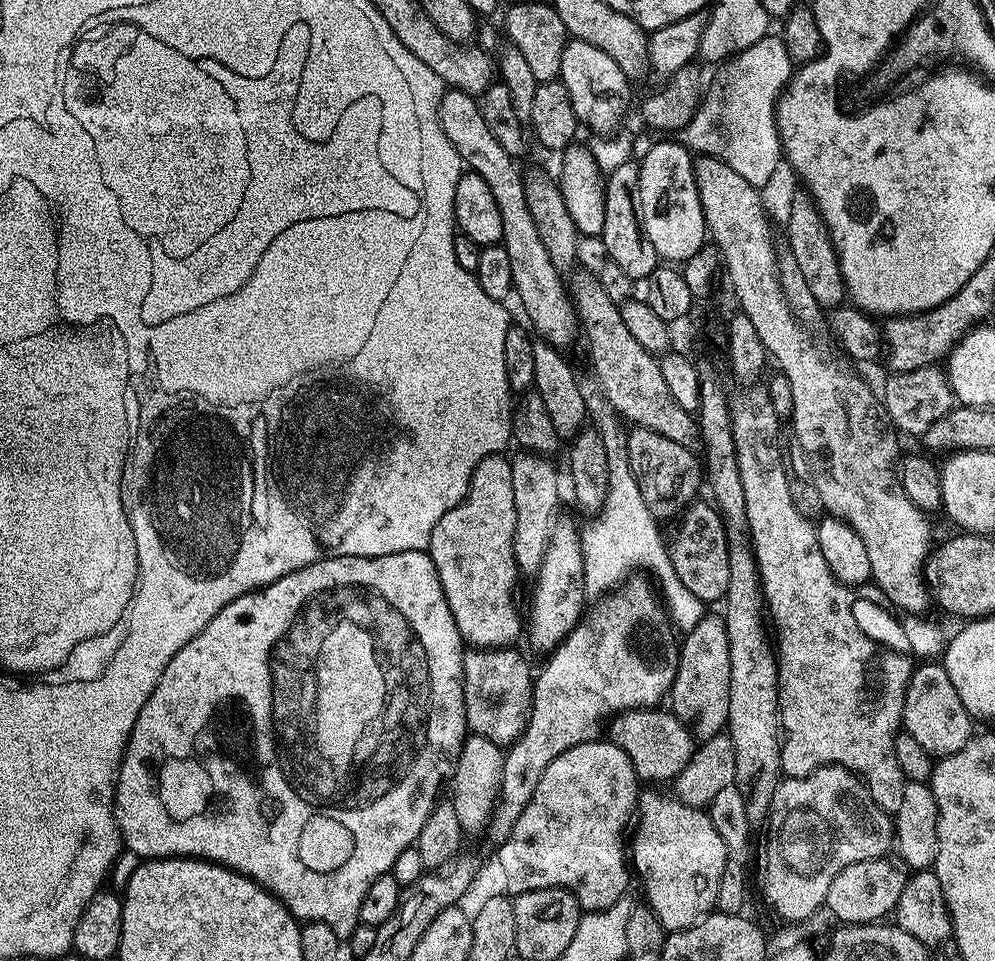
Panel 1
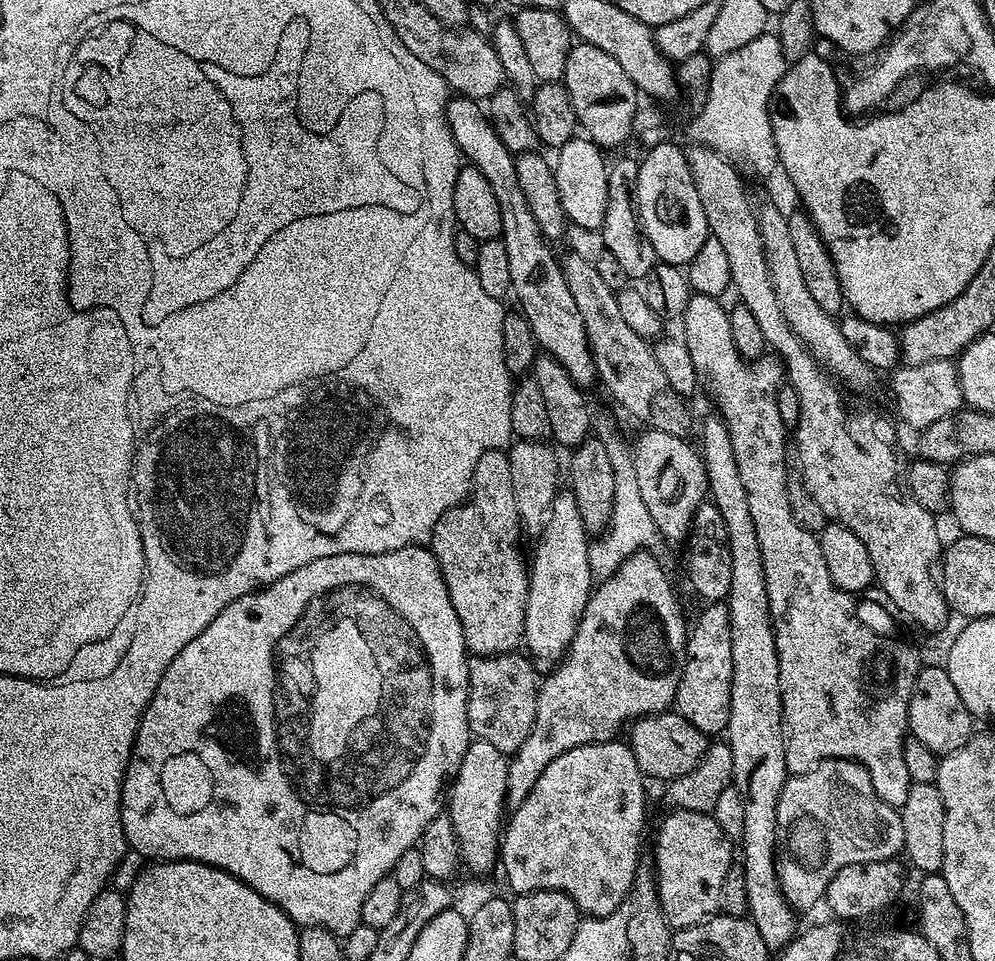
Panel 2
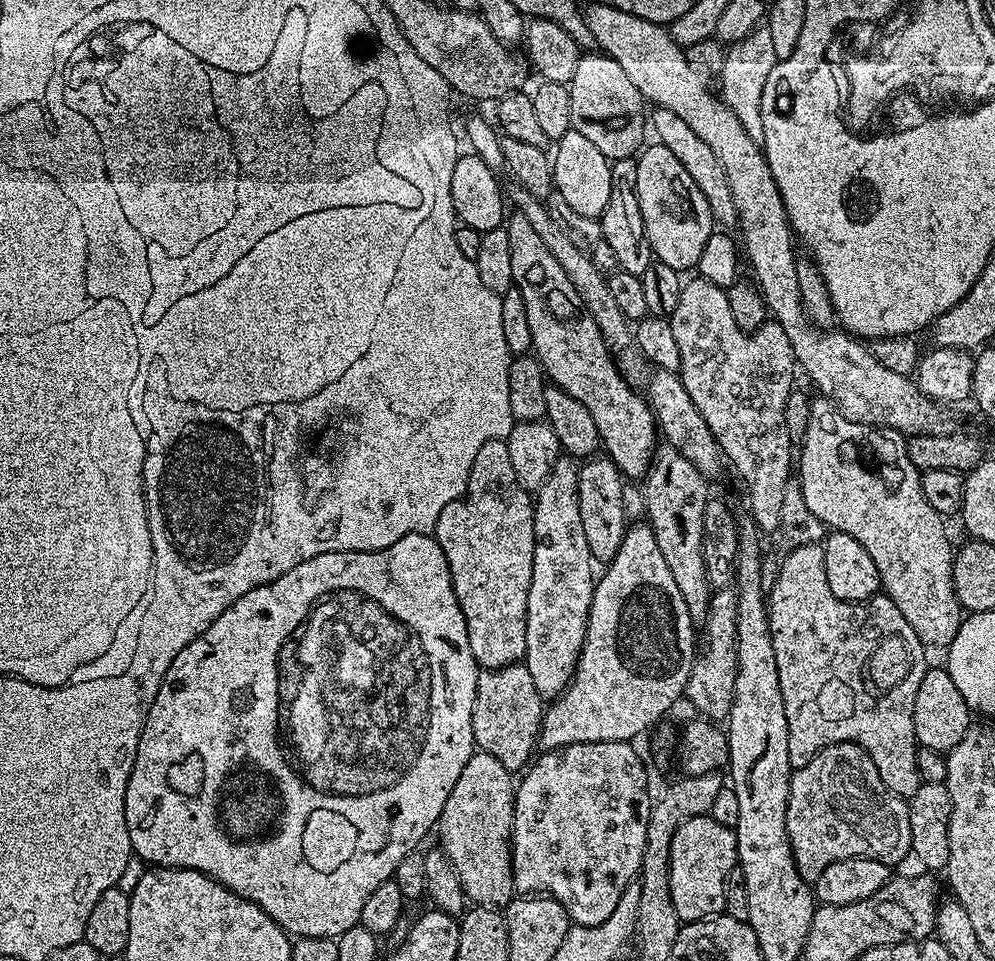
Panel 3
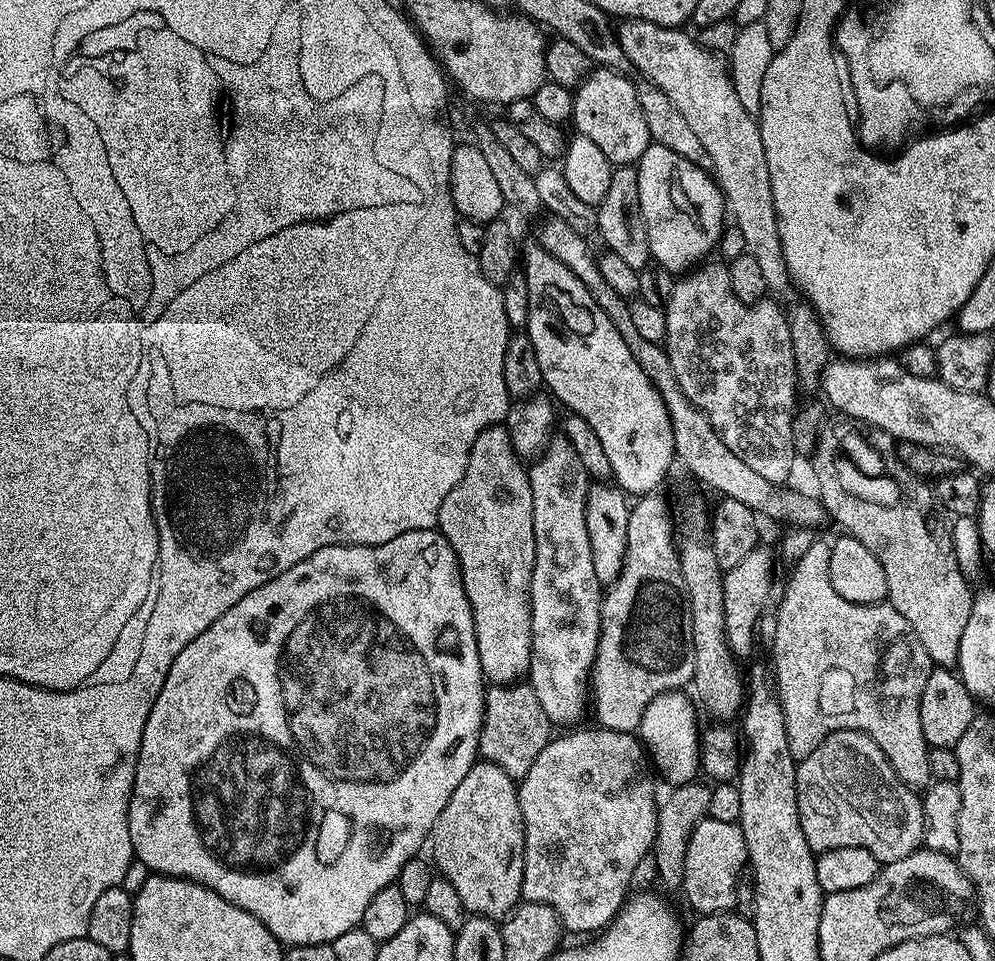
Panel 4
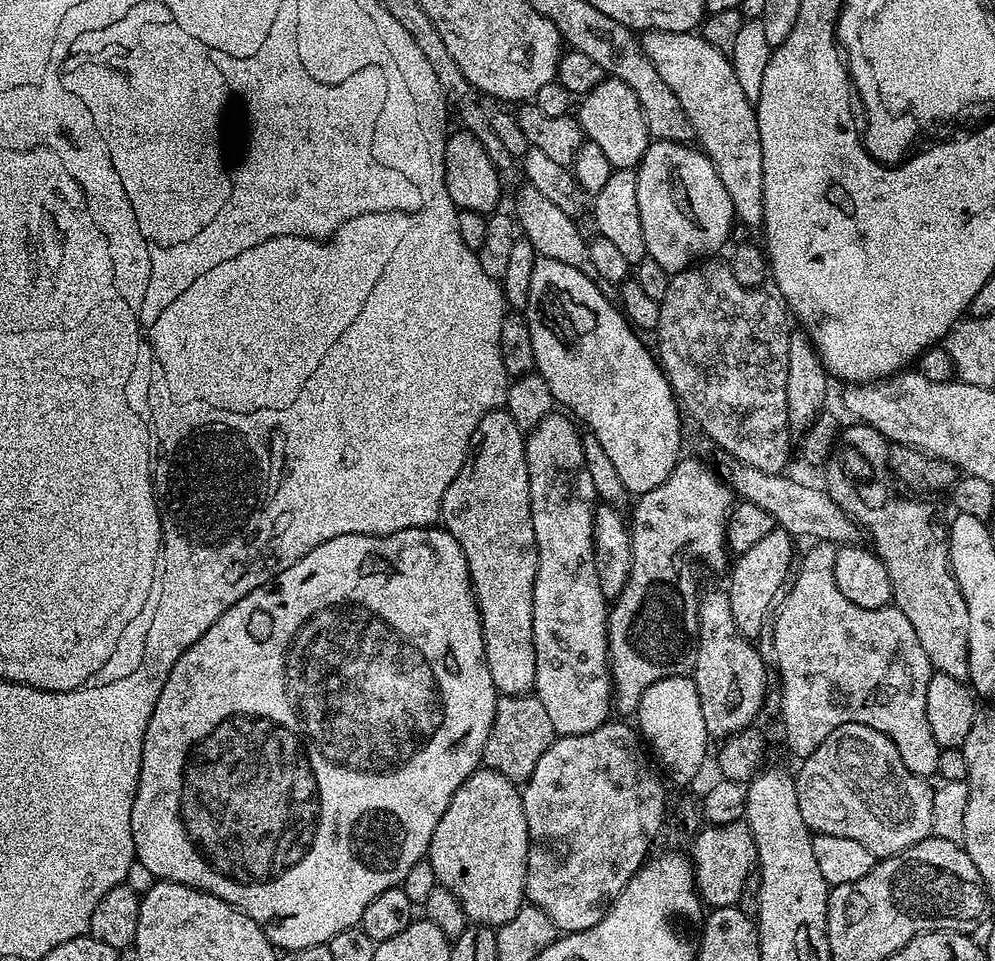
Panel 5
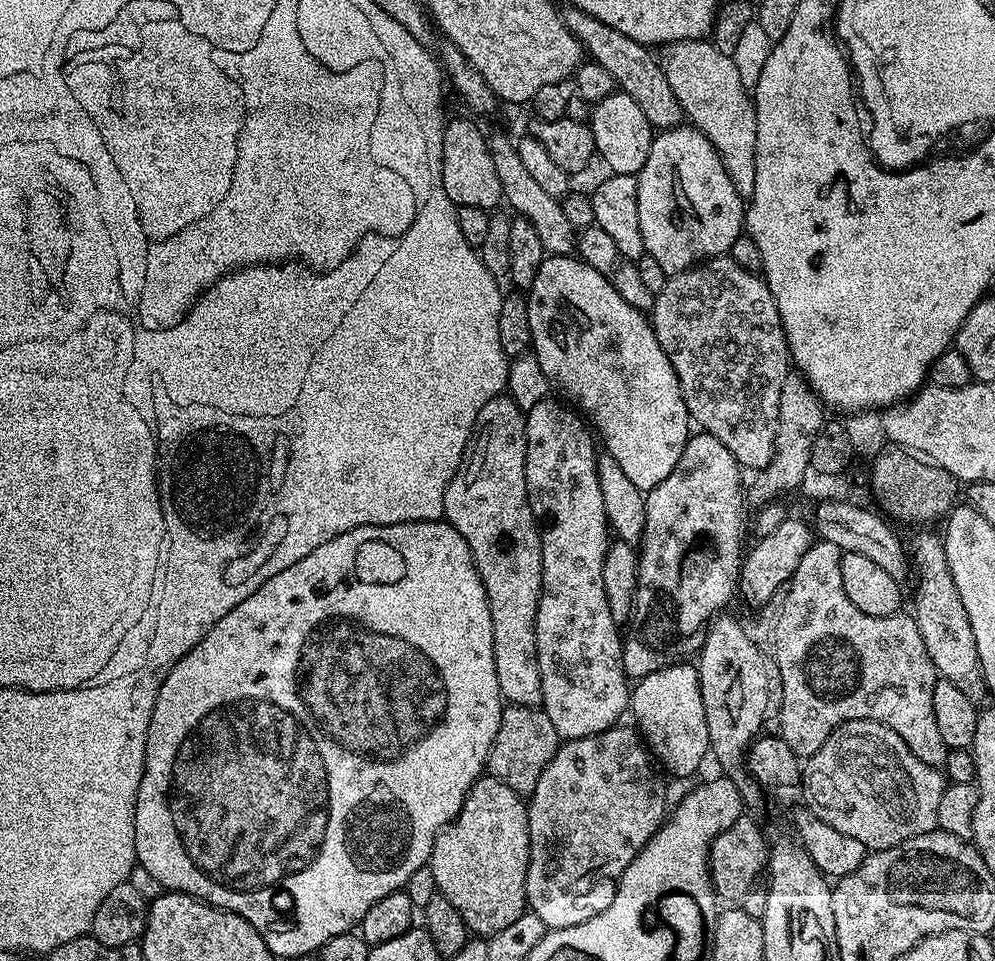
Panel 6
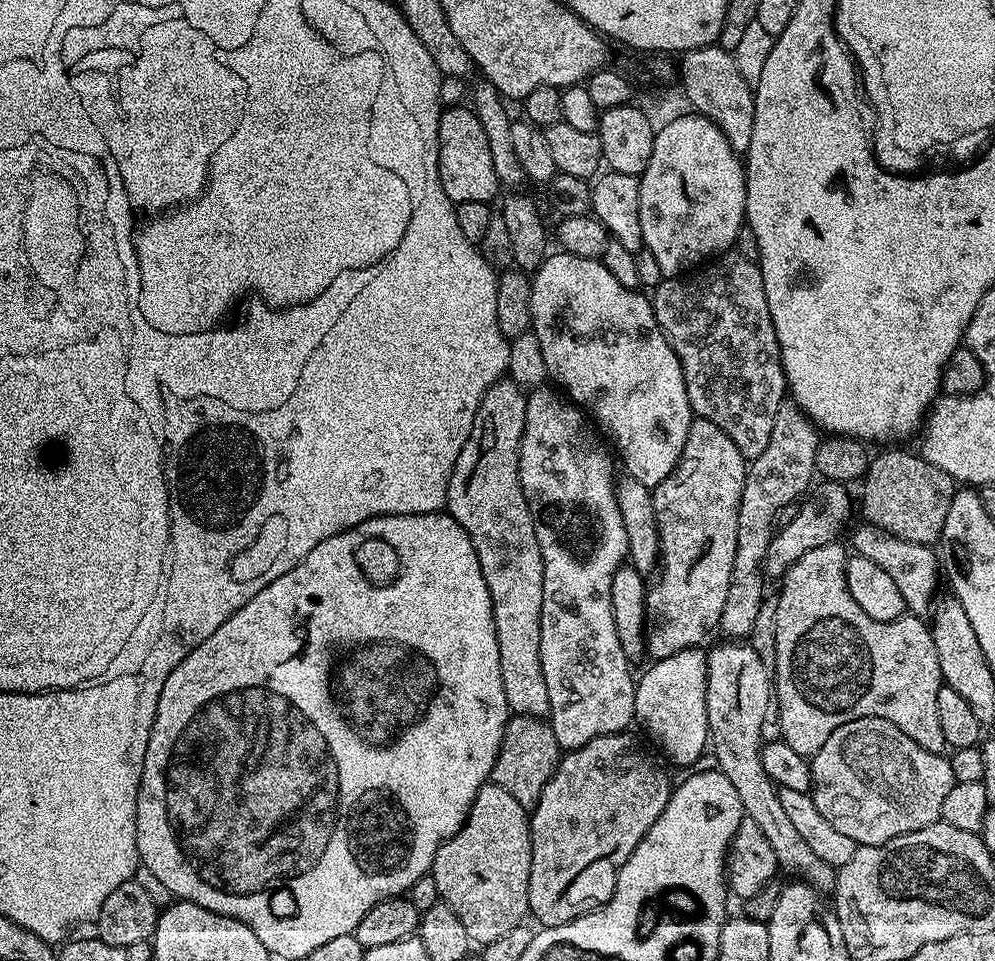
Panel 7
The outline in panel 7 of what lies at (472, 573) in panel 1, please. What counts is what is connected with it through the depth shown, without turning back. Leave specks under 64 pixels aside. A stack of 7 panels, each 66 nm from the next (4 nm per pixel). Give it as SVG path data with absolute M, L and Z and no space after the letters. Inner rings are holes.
M501 378L496 383L490 385L486 390L484 397L480 399L472 429L468 435L467 442L460 452L458 462L452 471L452 477L448 483L448 498L446 501L446 511L448 515L453 516L460 523L462 530L470 538L474 550L478 554L478 566L482 566L482 578L486 578L486 586L490 590L492 599L492 617L496 627L496 637L498 638L498 658L500 659L500 669L502 670L502 690L506 690L506 702L508 703L509 713L518 716L539 716L541 718L548 716L548 707L550 698L546 694L546 680L542 678L542 664L540 662L540 607L542 606L542 594L544 593L544 563L540 558L540 551L534 534L532 525L532 516L528 513L528 503L524 500L524 495L520 489L520 475L518 474L518 458L520 457L520 438L524 429L524 414L526 412L526 392L510 379Z

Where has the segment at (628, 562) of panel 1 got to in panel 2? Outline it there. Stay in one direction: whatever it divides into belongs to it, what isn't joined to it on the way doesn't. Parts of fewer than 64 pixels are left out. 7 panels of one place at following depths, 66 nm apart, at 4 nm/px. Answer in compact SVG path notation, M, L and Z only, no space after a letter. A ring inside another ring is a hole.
M597 419L594 432L599 439L604 441L606 454L610 454L610 466L614 466L614 506L607 528L589 543L588 557L593 577L607 578L619 570L620 563L626 558L652 546L648 544L657 543L658 533L650 518L650 510L646 510L646 502L642 502L642 493L638 491L638 474L634 474L632 452L629 445L628 448L624 445L615 422Z

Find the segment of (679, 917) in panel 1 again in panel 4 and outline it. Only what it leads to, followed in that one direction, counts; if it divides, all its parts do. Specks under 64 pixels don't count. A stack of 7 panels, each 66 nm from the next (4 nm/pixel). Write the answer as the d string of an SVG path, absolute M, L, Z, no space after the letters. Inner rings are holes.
M705 818L694 826L684 855L682 889L690 907L700 916L730 912L736 906L736 883L748 864L746 838L737 822Z

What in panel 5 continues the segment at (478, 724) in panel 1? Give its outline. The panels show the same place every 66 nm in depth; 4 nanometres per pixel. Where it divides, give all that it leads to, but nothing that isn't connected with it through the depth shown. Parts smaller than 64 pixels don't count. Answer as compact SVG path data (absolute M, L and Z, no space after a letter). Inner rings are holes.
M534 694L526 696L500 696L496 701L494 722L484 743L483 767L494 770L518 786L527 784L538 758L558 739L553 724L546 714L546 706Z

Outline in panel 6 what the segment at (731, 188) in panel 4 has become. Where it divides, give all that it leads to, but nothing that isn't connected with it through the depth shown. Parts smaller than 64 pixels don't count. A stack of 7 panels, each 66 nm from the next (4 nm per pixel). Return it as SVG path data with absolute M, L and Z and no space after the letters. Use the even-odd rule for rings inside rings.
M708 38L674 42L667 45L663 52L664 56L659 57L660 69L666 74L666 82L670 82L670 90L674 90L674 98L678 98L685 117L715 146L717 154L724 159L726 172L730 174L730 180L734 182L740 195L745 198L751 197L754 190L754 158L758 146L756 101L749 89L742 84L742 78L739 77L738 68L732 57L722 54Z

